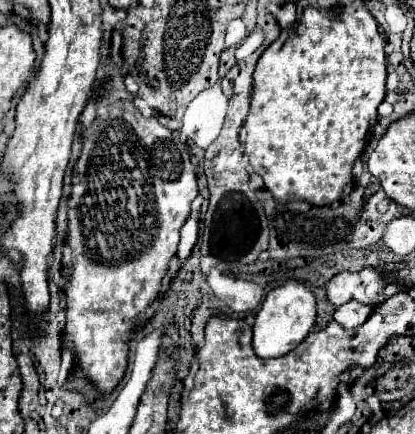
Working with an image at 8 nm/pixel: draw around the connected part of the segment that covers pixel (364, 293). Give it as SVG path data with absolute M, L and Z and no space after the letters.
M364 268L360 272L338 272L326 284L326 296L334 306L342 306L350 300L376 304L378 294L384 290L382 276L374 268Z

